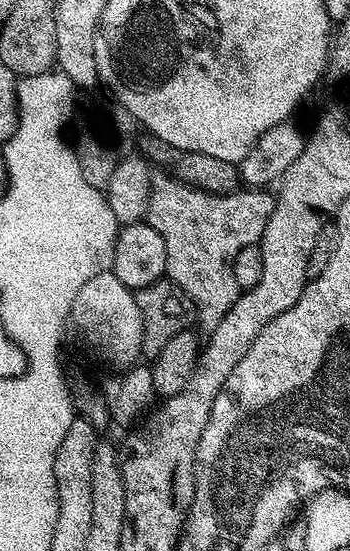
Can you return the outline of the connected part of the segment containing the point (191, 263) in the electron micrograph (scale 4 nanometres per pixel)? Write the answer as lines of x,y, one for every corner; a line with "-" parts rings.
165,179
164,183
152,182
151,197
157,202
149,219
165,241
165,275
187,294
197,319
205,328
212,329
239,299
241,292
233,277
233,261
241,249
254,247
263,238
265,225
273,217
275,195
267,189
238,189
231,194
215,195
179,179

